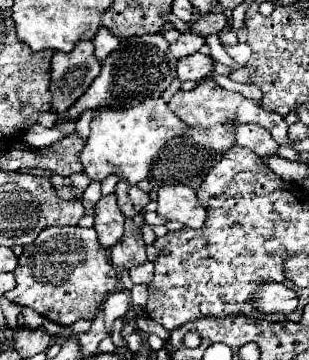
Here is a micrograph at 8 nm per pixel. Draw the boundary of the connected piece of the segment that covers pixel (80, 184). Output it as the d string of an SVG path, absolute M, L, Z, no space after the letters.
M74 174L70 180L72 180L72 186L74 186L74 190L76 190L76 198L78 198L78 200L82 200L84 190L88 188L90 180L86 178L86 174Z

